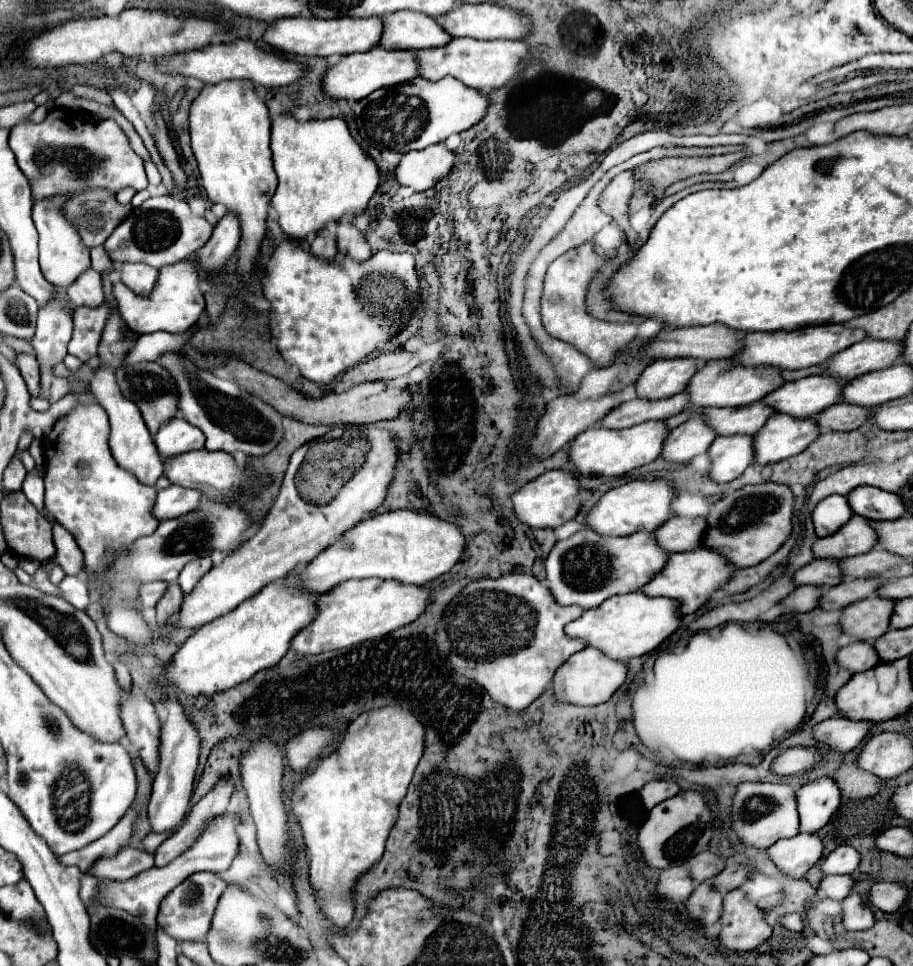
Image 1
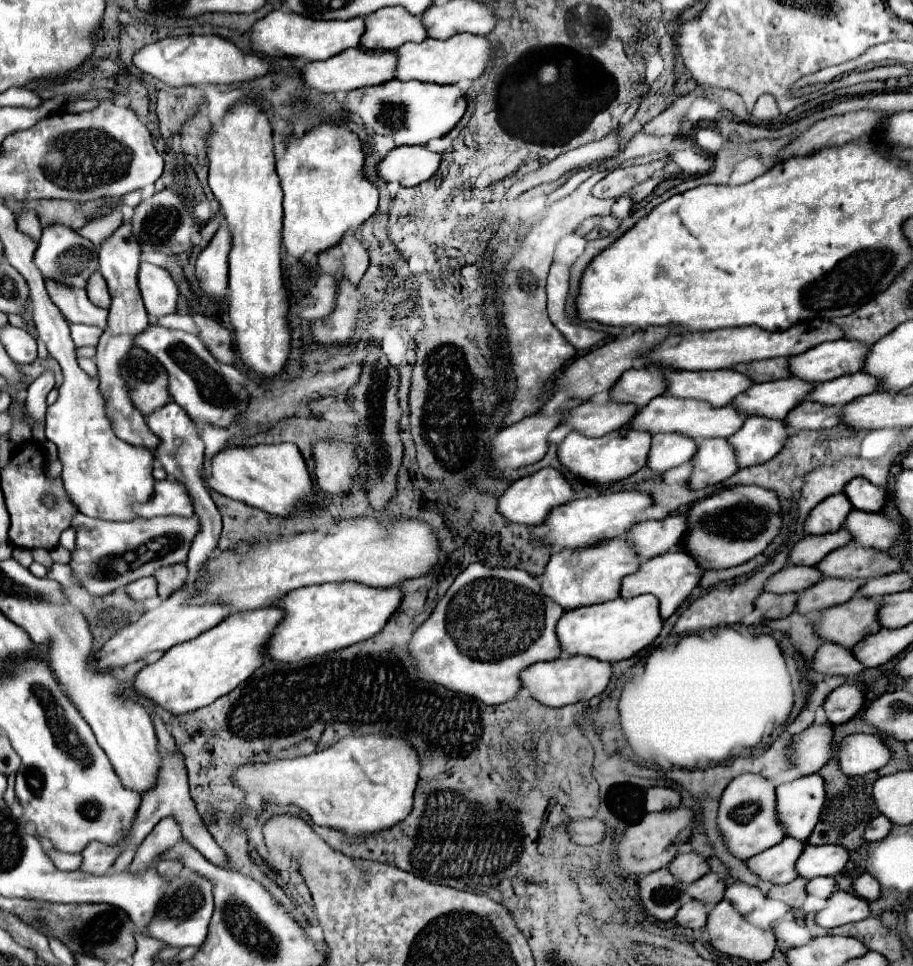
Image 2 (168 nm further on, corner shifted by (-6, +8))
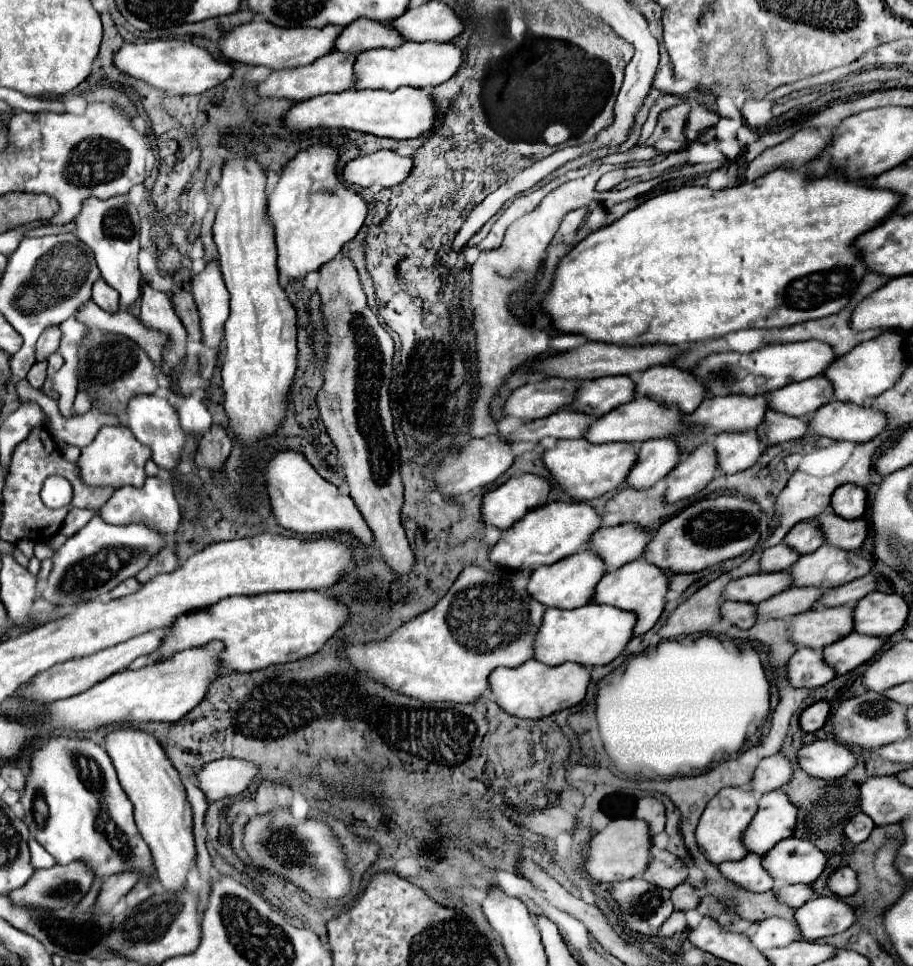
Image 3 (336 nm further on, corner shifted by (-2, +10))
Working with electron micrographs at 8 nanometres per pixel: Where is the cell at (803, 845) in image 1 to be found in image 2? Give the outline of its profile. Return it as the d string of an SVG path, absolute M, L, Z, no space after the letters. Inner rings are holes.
M786 837L778 845L754 855L746 861L746 867L758 875L762 881L770 881L776 885L790 883L798 877L794 863L804 849L804 841Z

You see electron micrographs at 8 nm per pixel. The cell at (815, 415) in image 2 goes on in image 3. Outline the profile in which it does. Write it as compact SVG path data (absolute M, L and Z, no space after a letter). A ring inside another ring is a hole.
M774 409L766 411L762 427L758 427L758 435L762 435L768 445L798 439L798 437L804 437L806 433L808 433L808 419L788 417Z

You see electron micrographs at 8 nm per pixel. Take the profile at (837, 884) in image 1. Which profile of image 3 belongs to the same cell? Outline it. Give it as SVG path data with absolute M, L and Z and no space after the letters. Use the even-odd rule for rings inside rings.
M798 883L798 885L786 885L784 889L776 891L776 895L780 897L782 903L798 909L798 907L802 907L814 895L814 891L812 891L812 885Z

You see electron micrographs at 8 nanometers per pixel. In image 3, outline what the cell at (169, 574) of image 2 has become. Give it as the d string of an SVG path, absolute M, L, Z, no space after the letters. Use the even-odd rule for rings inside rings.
M168 545L162 553L158 553L158 557L154 557L154 561L150 561L150 565L146 565L146 569L142 569L142 573L138 573L138 581L146 583L152 577L160 575L160 573L170 573L178 567L178 555L174 551L172 545Z

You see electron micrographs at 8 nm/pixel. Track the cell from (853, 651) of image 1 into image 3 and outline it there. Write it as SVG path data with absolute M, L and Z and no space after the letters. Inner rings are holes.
M798 649L792 659L788 661L788 679L794 685L806 685L806 687L822 687L828 681L836 677L836 671L832 665L828 665L822 657L822 651L818 649Z

